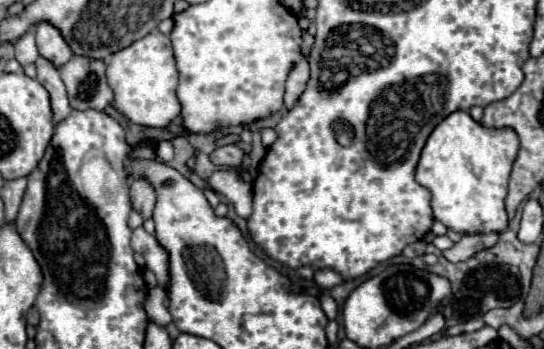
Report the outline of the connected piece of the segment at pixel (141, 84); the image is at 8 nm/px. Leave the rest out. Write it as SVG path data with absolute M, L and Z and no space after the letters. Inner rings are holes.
M154 30L122 52L116 52L108 64L106 78L110 88L114 90L114 106L134 124L166 128L180 116L180 104L176 98L178 68L170 38L166 34Z

